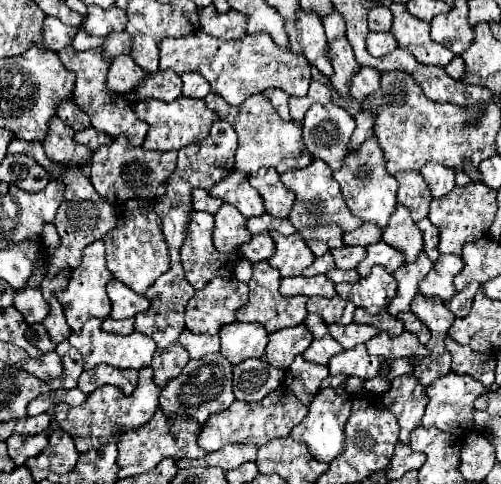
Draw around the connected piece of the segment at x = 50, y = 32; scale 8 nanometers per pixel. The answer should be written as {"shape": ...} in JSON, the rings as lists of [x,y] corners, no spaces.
{"shape":[[[48,17],[44,21],[44,41],[56,53],[71,46],[72,37],[76,35],[76,31],[78,31],[76,27],[68,27],[56,17]]]}

